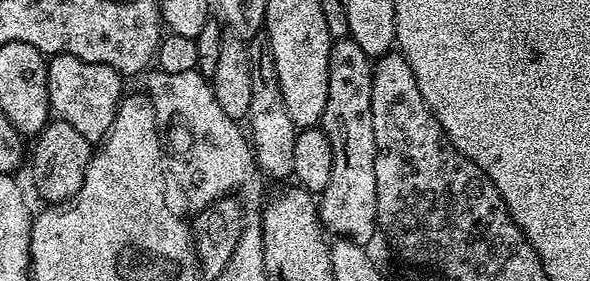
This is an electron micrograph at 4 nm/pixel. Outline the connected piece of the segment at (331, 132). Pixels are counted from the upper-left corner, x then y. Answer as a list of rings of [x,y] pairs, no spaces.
[[[339,37],[331,44],[328,59],[328,103],[324,103],[324,115],[320,127],[332,143],[332,179],[317,198],[318,218],[322,228],[335,238],[354,241],[369,246],[378,229],[378,204],[376,203],[376,131],[372,127],[372,58],[352,38]]]

